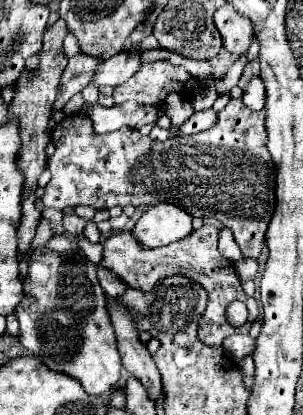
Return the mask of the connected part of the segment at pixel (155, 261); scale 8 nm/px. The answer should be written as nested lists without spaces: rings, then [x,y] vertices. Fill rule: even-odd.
[[[204,224],[200,230],[192,232],[192,236],[186,236],[184,240],[178,240],[176,244],[168,244],[162,248],[142,248],[132,238],[130,232],[112,234],[104,242],[102,248],[104,248],[104,252],[102,252],[100,266],[112,270],[130,288],[152,290],[164,276],[174,276],[174,274],[182,274],[182,276],[188,276],[188,278],[200,282],[210,296],[206,312],[200,318],[200,328],[204,328],[202,342],[208,346],[220,346],[224,338],[238,334],[238,332],[246,334],[250,330],[252,322],[258,318],[258,302],[254,298],[248,298],[244,294],[244,290],[240,288],[242,284],[240,284],[240,278],[234,270],[234,264],[220,256],[220,252],[218,252],[218,228],[214,228],[210,224]],[[234,300],[242,300],[250,312],[248,322],[242,328],[232,328],[226,320],[226,308]]]

